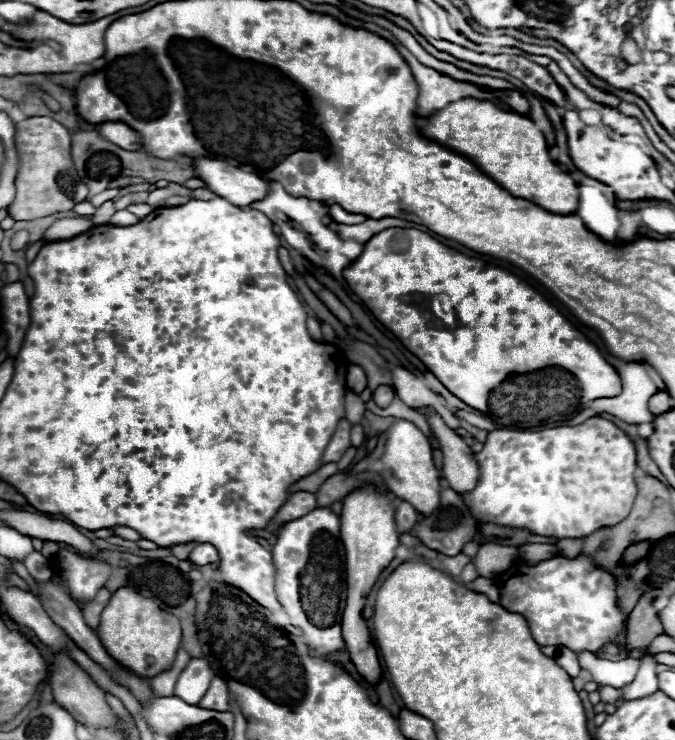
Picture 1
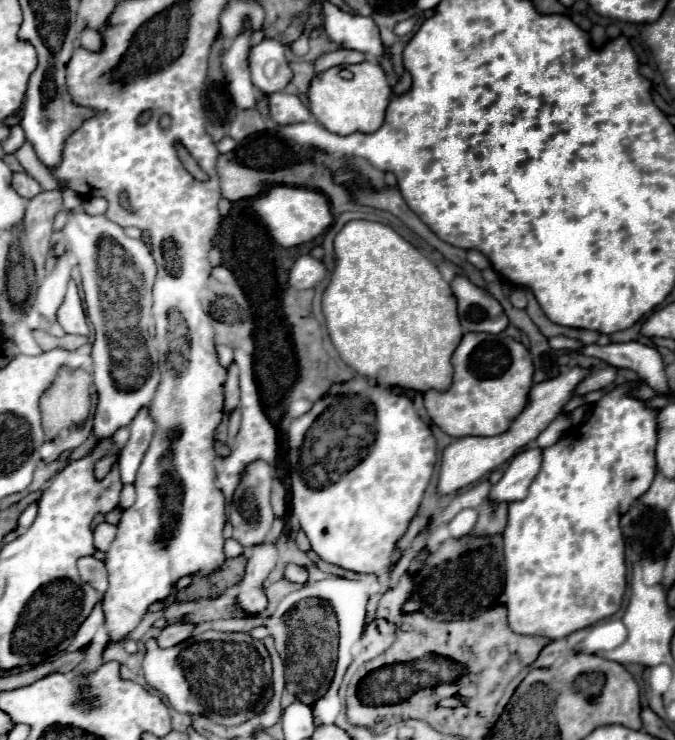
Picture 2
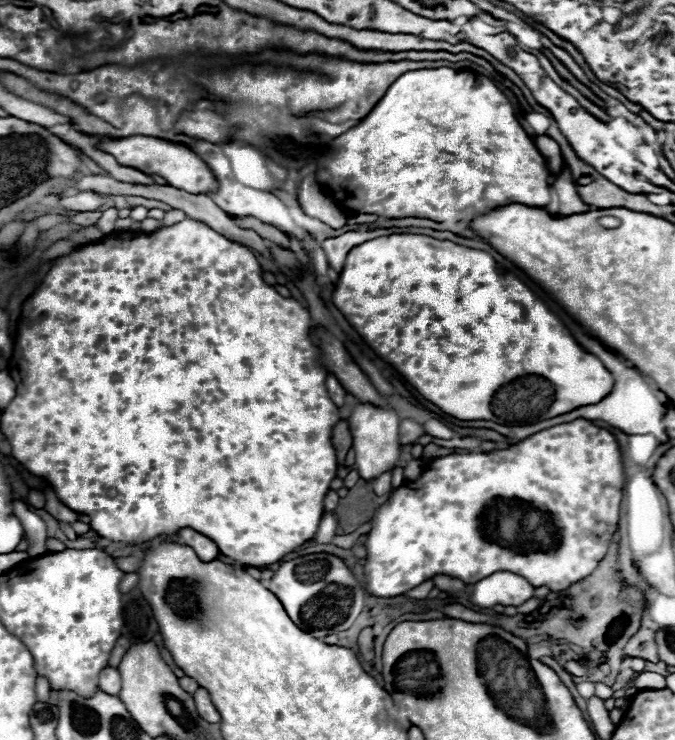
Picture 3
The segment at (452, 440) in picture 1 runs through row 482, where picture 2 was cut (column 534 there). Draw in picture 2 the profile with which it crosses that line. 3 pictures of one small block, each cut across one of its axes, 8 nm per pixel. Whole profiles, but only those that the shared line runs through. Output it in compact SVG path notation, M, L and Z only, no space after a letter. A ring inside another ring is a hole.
M528 448L520 454L516 454L512 458L510 466L506 468L502 480L498 484L494 484L488 494L492 506L502 504L502 502L510 504L510 502L524 500L532 478L540 470L540 458L542 458L540 448Z

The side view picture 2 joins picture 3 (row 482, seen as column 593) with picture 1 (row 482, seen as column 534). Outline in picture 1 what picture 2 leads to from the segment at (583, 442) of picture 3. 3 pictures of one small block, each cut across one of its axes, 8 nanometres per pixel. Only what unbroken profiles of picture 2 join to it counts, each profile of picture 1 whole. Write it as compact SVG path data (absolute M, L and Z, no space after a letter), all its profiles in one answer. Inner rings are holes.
M592 416L586 422L578 424L578 426L560 426L560 428L550 428L550 430L542 430L542 432L516 432L516 430L494 430L488 434L482 452L478 452L474 456L474 460L478 462L480 468L480 478L478 484L474 486L474 490L470 492L460 492L462 502L466 504L466 508L470 510L472 518L478 524L496 524L502 528L524 528L536 536L548 536L548 538L586 538L590 534L594 534L600 528L606 526L614 526L618 522L622 522L634 504L636 498L636 480L634 480L634 472L636 472L636 450L634 444L630 442L630 438L626 438L626 434L622 434L622 430L612 424L610 420L604 420L600 416Z

